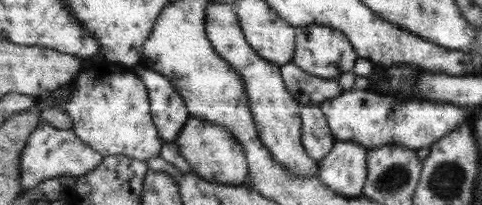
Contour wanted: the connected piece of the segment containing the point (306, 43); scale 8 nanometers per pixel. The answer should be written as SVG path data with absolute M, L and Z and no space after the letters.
M307 25L295 28L296 45L291 62L310 75L322 79L340 78L342 73L353 71L357 55L342 32L328 26Z

